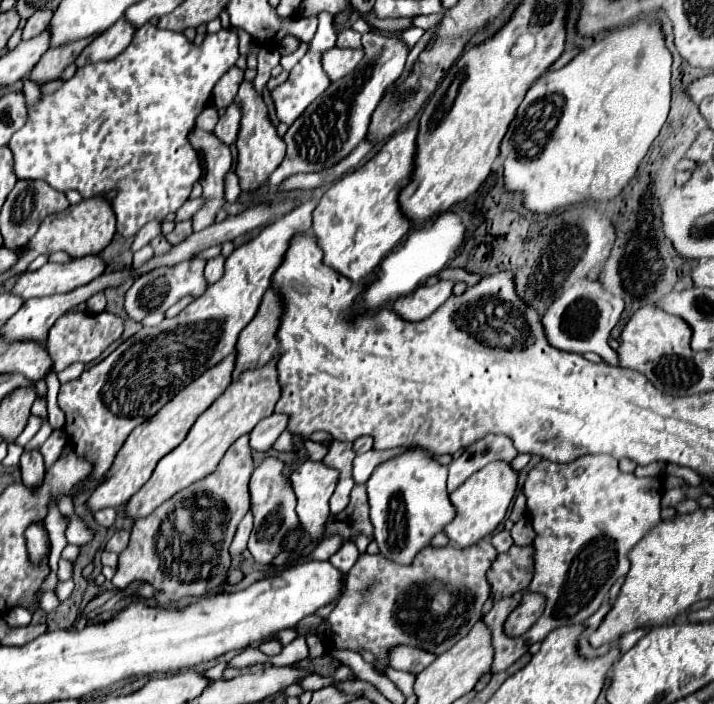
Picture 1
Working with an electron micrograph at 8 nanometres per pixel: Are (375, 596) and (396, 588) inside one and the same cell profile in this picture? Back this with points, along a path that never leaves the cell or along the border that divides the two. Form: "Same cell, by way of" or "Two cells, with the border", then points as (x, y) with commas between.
Same cell, by way of (384, 587)

